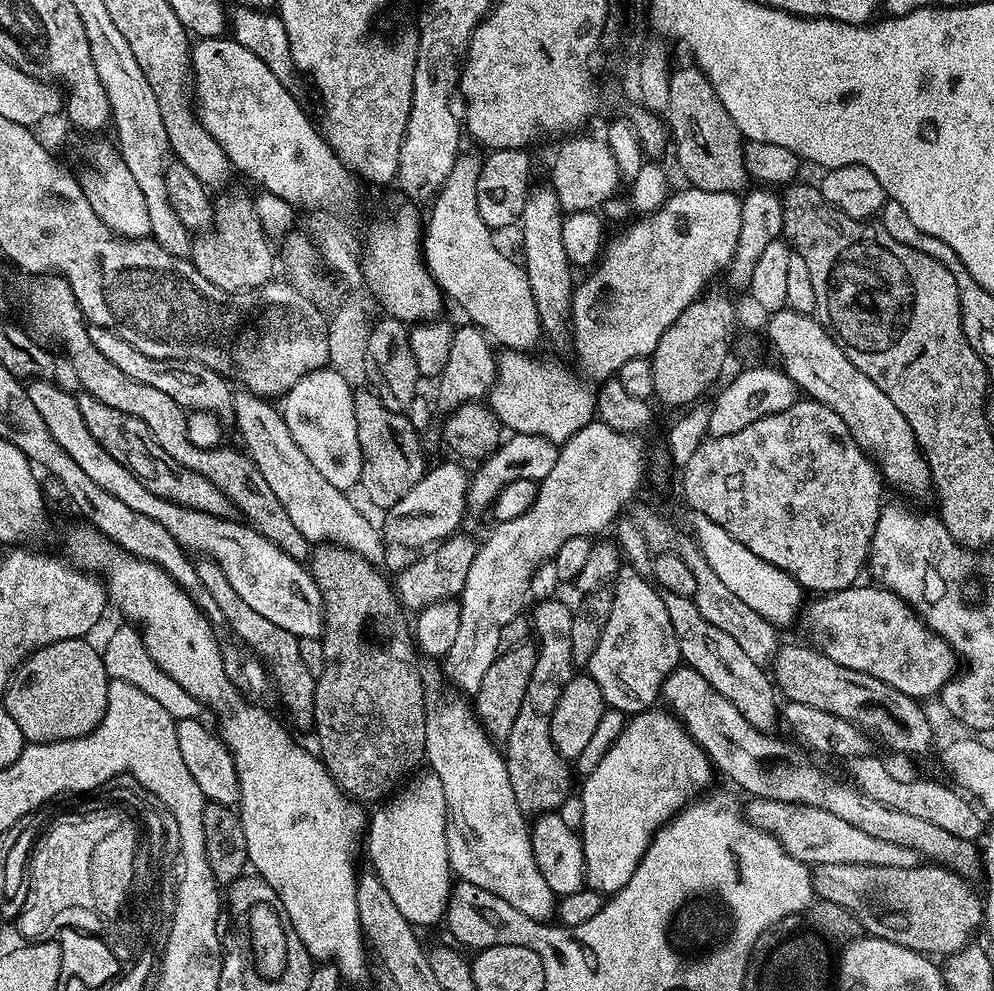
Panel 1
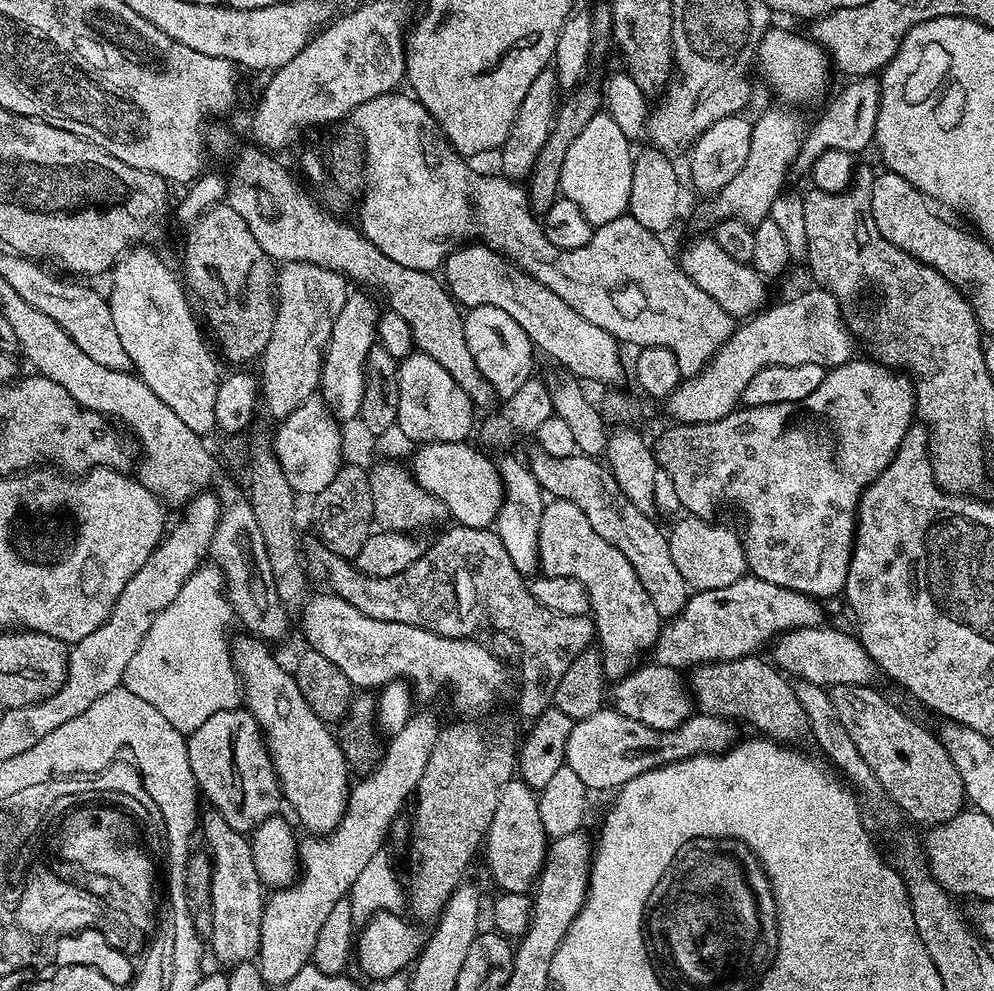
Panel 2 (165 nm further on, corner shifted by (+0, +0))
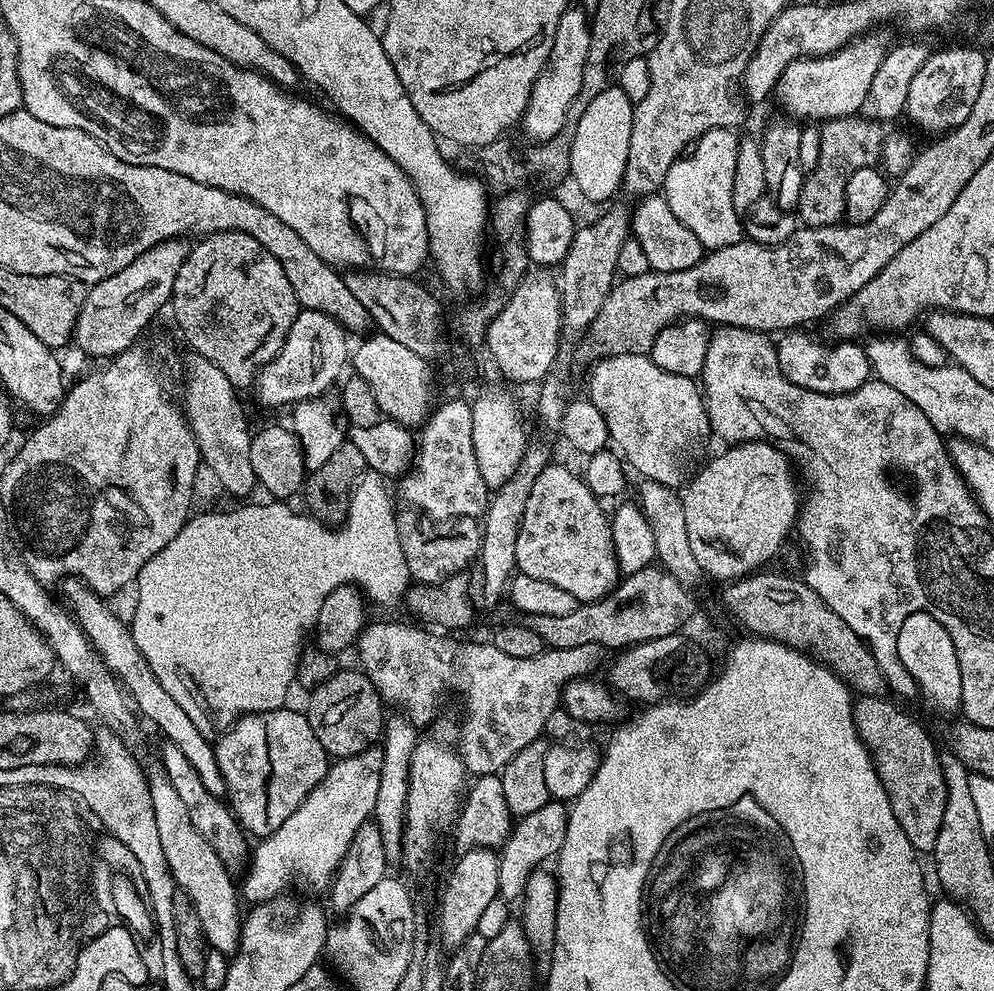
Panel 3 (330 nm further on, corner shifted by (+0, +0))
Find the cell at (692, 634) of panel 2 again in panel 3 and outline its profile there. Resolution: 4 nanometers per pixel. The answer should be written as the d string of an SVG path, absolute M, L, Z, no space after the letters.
M369 623L364 628L358 639L358 647L360 646L360 664L365 676L370 678L370 682L378 689L381 697L389 705L401 704L403 711L409 720L417 726L428 724L436 716L436 707L440 704L440 695L447 688L457 688L464 695L464 721L460 724L460 744L458 743L458 751L462 759L464 759L464 767L473 777L477 776L494 776L503 772L504 767L514 758L514 754L518 754L518 750L526 750L526 746L530 746L530 742L541 739L545 735L544 727L547 724L547 718L550 717L552 711L558 708L562 700L564 685L569 680L579 680L587 677L588 672L600 660L601 649L594 644L586 646L574 646L573 648L548 648L542 654L538 654L538 658L531 660L530 658L513 658L511 654L505 654L502 650L498 650L498 646L494 646L490 642L484 644L468 644L465 648L456 648L456 644L452 640L447 640L444 636L431 636L428 632L423 632L420 628L410 628L406 624L372 624Z

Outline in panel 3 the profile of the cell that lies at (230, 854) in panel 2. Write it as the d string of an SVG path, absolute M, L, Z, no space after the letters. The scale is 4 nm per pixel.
M167 742L161 743L161 745L158 763L166 770L170 783L174 785L174 791L178 793L186 810L190 810L190 822L194 822L198 834L202 834L202 838L206 838L206 842L210 842L210 846L214 848L214 854L218 854L218 858L225 867L229 870L240 867L243 869L250 856L249 837L241 828L240 821L237 820L231 807L221 797L210 794L210 790L206 790L202 778L198 778L198 770L194 770L194 766L190 766L190 761L182 755L182 750L178 750L178 746Z

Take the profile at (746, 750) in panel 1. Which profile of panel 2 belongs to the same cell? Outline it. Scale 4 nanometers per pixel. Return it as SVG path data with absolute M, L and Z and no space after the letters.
M648 662L645 668L637 667L627 676L615 681L610 688L610 704L626 718L654 726L654 730L672 730L694 712L694 701L689 685L679 671L655 662Z

